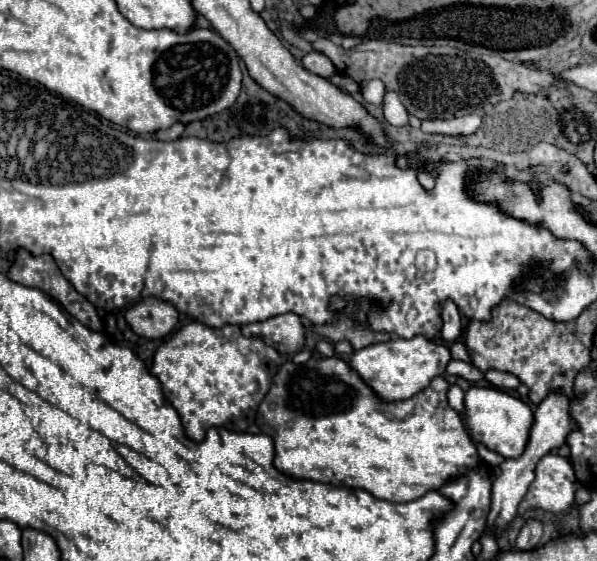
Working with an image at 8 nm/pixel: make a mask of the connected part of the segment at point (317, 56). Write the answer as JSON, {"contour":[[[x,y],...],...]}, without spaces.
{"contour":[[[310,51],[310,53],[306,53],[304,59],[302,59],[302,65],[304,65],[310,73],[320,75],[320,77],[326,77],[326,79],[336,73],[336,67],[332,65],[332,61],[330,61],[324,53],[320,53],[320,51]]]}

